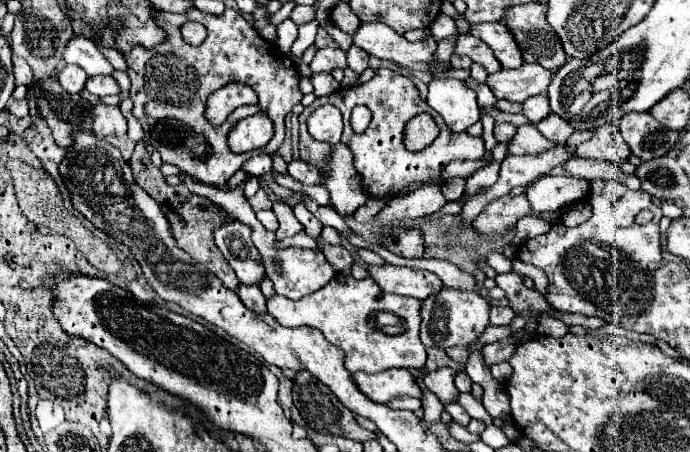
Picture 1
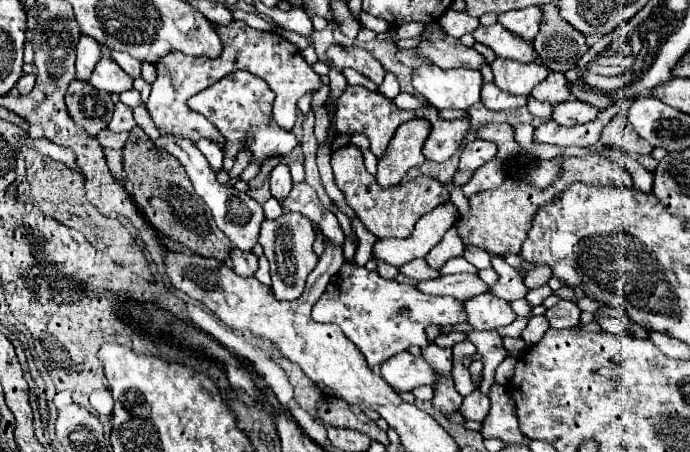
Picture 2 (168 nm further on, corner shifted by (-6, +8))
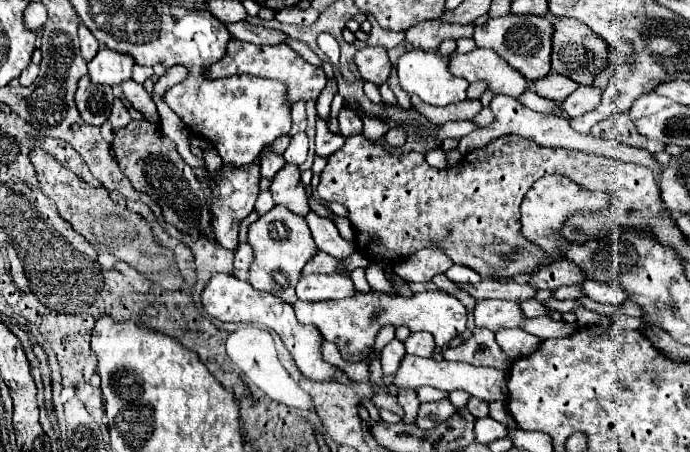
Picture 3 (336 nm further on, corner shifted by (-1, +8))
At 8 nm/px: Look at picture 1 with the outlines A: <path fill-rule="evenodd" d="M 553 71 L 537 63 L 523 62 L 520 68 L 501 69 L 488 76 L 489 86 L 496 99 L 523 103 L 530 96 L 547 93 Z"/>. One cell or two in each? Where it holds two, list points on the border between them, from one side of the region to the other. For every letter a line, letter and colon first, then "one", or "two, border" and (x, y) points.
A: one

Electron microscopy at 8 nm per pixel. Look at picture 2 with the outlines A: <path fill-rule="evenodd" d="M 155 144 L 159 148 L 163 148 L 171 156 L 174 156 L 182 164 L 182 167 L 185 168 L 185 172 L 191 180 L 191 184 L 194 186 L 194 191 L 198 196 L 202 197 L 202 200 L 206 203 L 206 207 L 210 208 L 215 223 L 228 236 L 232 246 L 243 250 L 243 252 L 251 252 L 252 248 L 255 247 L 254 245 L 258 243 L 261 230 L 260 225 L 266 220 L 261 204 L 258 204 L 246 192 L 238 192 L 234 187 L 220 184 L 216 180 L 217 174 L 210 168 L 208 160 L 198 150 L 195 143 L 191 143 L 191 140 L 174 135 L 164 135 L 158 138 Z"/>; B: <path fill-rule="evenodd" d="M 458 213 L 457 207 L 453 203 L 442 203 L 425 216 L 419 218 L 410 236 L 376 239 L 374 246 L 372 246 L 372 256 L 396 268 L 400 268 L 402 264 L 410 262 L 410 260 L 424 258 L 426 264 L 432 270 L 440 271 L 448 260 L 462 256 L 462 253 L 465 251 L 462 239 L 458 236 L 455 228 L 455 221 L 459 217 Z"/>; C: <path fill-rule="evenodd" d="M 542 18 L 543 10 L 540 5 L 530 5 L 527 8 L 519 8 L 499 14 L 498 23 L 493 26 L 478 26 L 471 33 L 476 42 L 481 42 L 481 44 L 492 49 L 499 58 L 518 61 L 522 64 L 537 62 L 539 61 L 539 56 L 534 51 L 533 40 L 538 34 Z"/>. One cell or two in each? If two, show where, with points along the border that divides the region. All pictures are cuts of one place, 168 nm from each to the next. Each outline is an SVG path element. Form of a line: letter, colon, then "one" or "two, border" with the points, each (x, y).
A: one
B: two, border (454, 225), (443, 234), (424, 257)
C: two, border (498, 23), (514, 34), (532, 41)

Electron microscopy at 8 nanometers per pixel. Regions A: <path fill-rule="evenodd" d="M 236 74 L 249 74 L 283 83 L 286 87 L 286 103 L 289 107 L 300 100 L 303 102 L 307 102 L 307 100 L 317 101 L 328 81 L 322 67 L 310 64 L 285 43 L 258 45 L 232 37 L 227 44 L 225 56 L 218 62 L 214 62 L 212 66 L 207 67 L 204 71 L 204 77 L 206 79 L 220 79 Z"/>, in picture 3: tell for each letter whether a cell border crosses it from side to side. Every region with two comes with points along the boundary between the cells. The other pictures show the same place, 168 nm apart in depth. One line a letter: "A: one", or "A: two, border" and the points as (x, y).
A: one

